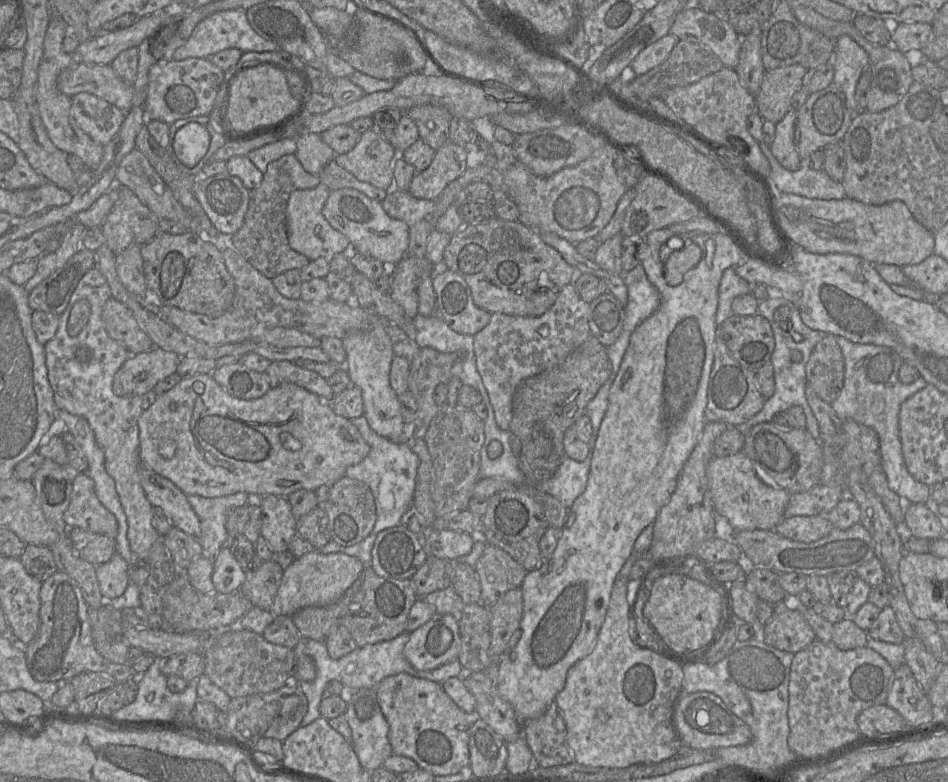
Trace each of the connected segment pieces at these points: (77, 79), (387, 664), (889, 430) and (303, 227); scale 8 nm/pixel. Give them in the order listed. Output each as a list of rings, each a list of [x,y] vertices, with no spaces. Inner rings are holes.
[[[75,63],[63,70],[57,78],[58,89],[72,97],[88,92],[127,112],[134,97],[133,85],[124,82],[110,64]]]
[[[404,631],[391,640],[357,647],[339,659],[333,659],[330,657],[325,641],[301,637],[293,651],[296,657],[297,655],[309,655],[314,659],[316,664],[316,677],[310,682],[298,682],[298,686],[304,692],[308,700],[308,710],[302,719],[300,726],[307,726],[317,718],[321,717],[319,709],[320,702],[324,697],[326,684],[330,680],[341,682],[345,686],[347,692],[360,688],[376,688],[385,677],[399,673],[407,673],[415,677],[425,678],[441,684],[450,677],[462,677],[464,669],[458,659],[432,670],[415,669],[405,658],[403,653],[404,646],[410,638],[410,633],[411,632]]]
[[[835,336],[845,362],[844,385],[839,396],[831,404],[841,421],[853,420],[875,430],[879,438],[882,467],[889,488],[906,504],[931,503],[932,487],[916,480],[904,462],[900,433],[899,411],[901,404],[927,382],[919,377],[910,384],[903,384],[898,377],[902,358],[891,348],[873,344],[854,343],[842,336]]]
[[[322,182],[313,189],[295,190],[291,193],[286,209],[287,237],[290,247],[310,261],[318,258],[331,259],[339,253],[351,251],[345,235],[334,229],[323,215],[323,206],[331,190]]]

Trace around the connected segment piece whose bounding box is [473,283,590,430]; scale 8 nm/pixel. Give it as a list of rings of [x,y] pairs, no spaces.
[[[570,283],[562,288],[553,306],[543,315],[520,317],[491,313],[489,323],[473,336],[477,370],[500,429],[510,429],[514,393],[521,381],[556,367],[590,336],[589,306]]]

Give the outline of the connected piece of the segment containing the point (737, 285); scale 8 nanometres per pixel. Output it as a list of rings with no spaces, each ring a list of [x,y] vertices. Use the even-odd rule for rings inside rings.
[[[735,267],[724,270],[718,291],[715,323],[720,326],[730,315],[732,301],[738,295],[751,293],[751,285],[735,272]]]

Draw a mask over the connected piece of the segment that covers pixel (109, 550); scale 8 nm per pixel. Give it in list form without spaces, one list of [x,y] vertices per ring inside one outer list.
[[[69,528],[68,536],[79,557],[95,566],[108,562],[116,553],[116,541],[81,528]]]

